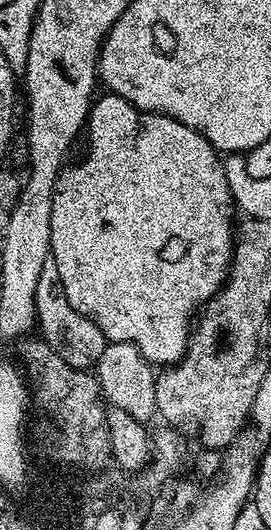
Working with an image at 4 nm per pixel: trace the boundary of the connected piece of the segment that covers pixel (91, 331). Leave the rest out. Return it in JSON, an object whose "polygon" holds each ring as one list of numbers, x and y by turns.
{"polygon":[[53,262,46,263,40,270,40,282,36,282,36,310,36,324,40,329,40,336,48,346,60,358,64,358,68,366,93,369,107,346,106,335,88,317,80,315,72,306,72,302,68,302,64,286,60,282,60,270,56,270]]}

